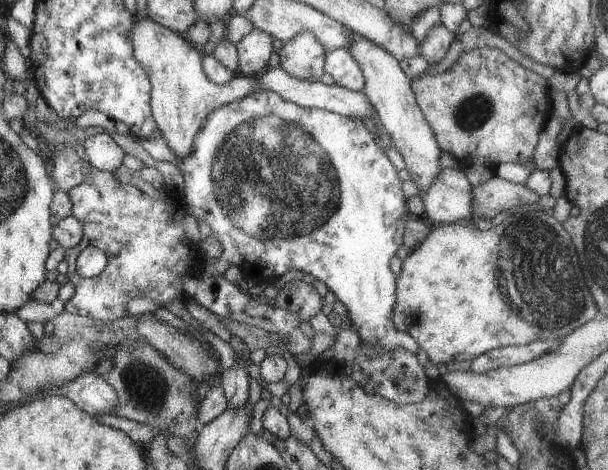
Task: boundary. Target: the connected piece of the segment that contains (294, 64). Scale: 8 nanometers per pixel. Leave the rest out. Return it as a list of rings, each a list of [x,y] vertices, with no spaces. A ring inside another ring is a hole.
[[[302,31],[283,43],[279,51],[280,67],[296,79],[320,82],[327,52],[314,33]]]

